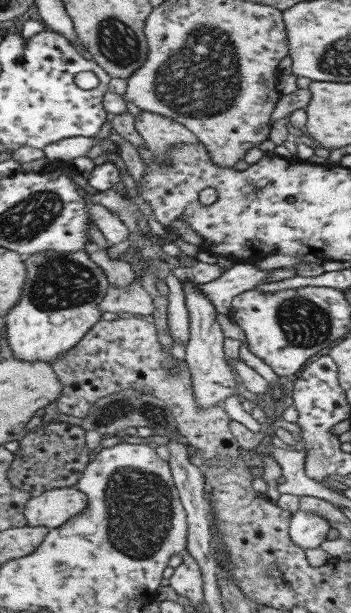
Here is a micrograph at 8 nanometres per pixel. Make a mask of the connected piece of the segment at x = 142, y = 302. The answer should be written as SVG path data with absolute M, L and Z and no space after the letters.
M135 280L127 286L109 286L99 302L100 312L113 312L119 316L151 314L154 310L150 295Z

